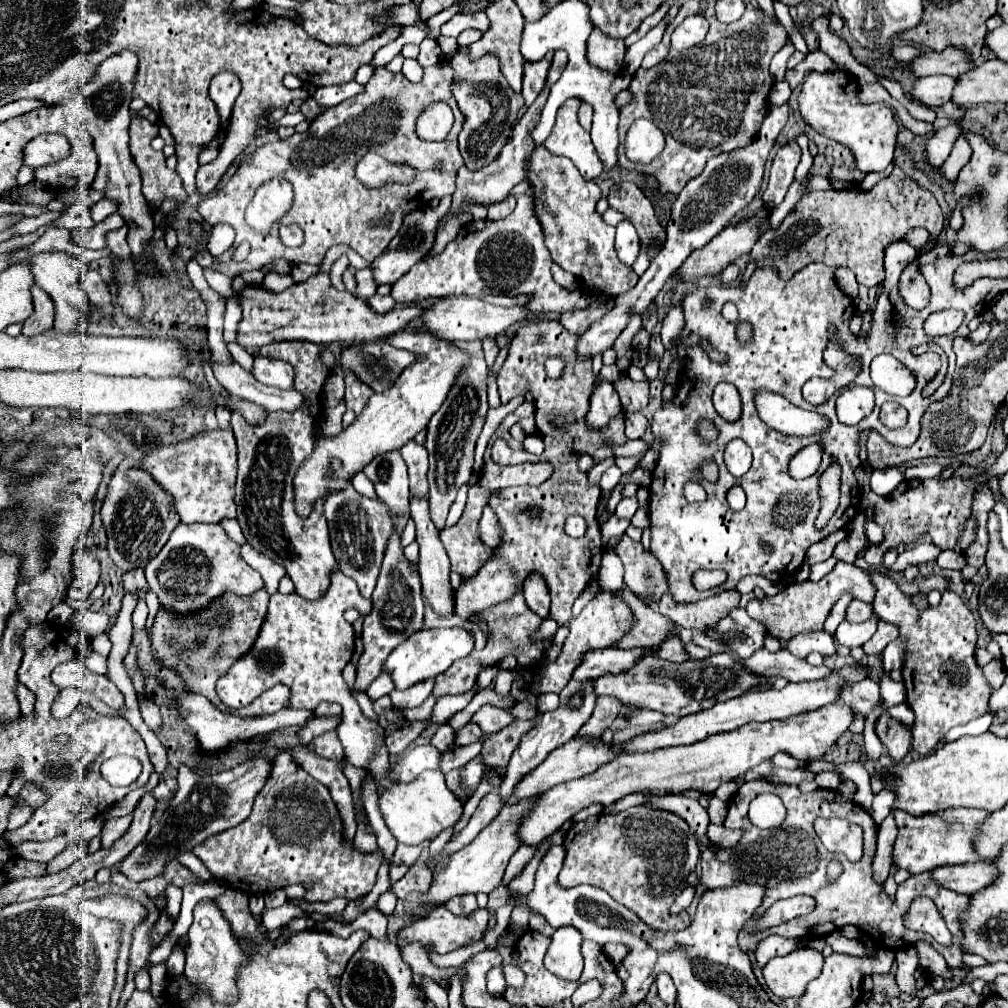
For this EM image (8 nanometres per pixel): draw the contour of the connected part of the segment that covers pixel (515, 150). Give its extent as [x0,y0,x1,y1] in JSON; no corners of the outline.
[452,50,568,224]

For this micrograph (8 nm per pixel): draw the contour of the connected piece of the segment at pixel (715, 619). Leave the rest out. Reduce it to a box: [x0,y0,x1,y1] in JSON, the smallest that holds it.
[660,590,740,630]

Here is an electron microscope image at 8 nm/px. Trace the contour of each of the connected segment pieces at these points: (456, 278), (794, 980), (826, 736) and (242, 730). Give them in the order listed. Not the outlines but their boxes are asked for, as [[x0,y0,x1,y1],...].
[[390,194,588,312],[764,948,824,998],[520,702,854,846],[178,694,314,752]]

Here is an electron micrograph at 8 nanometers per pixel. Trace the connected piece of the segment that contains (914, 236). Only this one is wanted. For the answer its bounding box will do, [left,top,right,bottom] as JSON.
[908,228,928,250]

